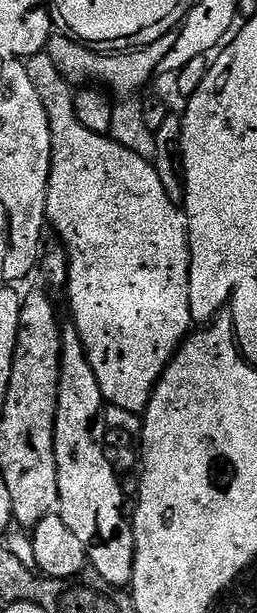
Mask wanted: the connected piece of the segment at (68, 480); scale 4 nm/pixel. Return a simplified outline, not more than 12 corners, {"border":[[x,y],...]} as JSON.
{"border":[[63,324],[54,424],[60,518],[111,588],[134,526],[102,446],[104,402]]}

